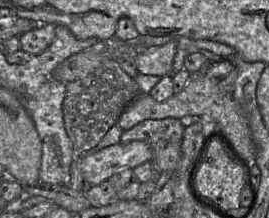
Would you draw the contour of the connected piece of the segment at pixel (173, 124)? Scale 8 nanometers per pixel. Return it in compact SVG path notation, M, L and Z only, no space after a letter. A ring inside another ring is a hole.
M150 119L123 131L120 143L143 141L153 151L151 163L158 174L174 172L181 161L181 144L185 126L179 119Z

